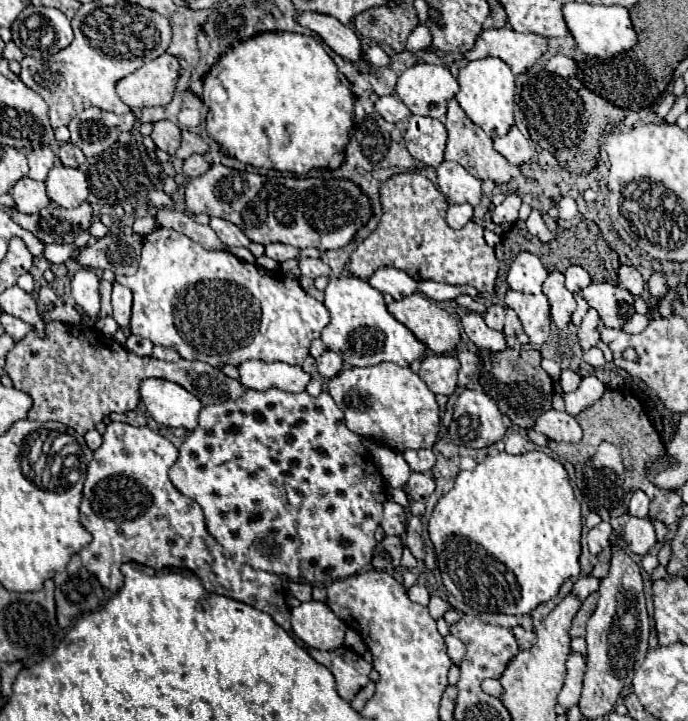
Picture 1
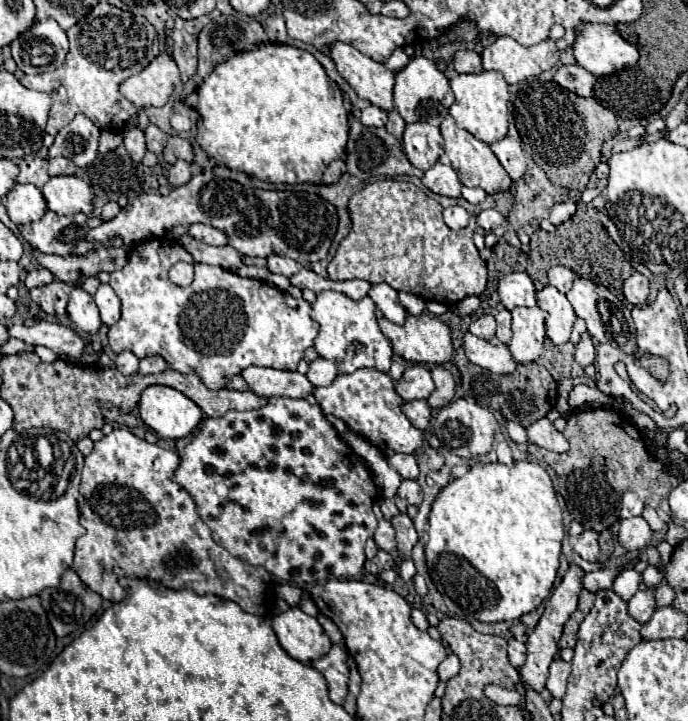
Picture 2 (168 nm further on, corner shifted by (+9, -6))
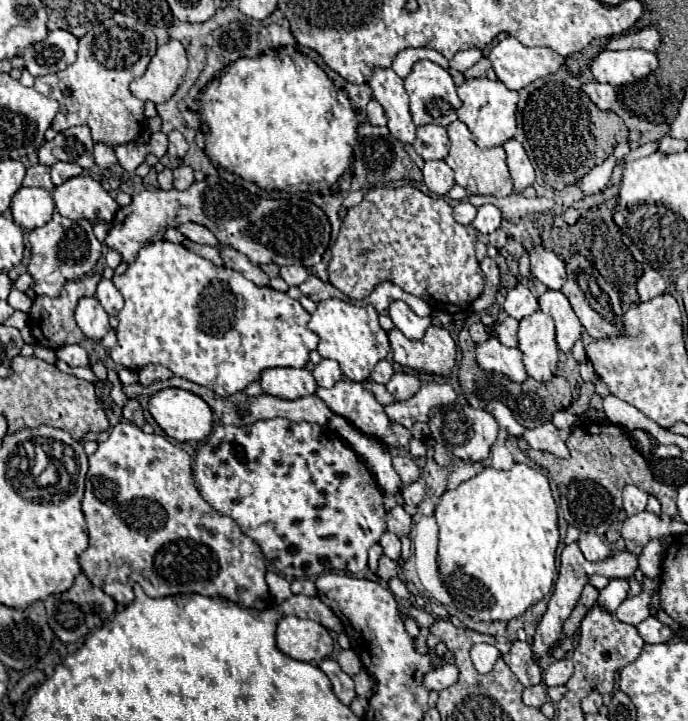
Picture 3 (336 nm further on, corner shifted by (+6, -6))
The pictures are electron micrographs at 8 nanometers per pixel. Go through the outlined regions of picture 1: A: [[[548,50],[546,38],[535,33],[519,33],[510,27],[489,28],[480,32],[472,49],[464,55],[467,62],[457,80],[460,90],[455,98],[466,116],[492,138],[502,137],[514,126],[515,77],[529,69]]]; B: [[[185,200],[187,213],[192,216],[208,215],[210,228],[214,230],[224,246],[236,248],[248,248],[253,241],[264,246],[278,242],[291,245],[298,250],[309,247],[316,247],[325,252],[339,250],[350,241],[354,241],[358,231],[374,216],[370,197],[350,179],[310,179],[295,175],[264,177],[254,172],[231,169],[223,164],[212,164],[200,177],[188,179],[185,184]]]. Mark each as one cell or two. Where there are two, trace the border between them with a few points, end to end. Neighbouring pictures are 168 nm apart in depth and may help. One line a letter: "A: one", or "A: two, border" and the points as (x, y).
A: two, border (466, 61), (489, 55), (498, 56), (515, 76)
B: two, border (210, 218), (218, 216), (233, 222), (251, 241)

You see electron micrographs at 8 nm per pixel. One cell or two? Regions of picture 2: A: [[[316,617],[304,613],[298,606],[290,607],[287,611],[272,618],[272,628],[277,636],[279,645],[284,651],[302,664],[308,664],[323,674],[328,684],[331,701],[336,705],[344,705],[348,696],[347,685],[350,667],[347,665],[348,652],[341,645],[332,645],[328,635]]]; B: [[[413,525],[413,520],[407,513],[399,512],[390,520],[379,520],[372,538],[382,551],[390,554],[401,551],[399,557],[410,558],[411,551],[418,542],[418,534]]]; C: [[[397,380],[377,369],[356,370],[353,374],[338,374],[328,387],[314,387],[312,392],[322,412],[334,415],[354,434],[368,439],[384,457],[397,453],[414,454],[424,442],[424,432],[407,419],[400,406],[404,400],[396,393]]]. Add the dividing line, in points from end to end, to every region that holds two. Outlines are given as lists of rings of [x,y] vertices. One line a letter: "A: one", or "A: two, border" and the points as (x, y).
A: two, border (332, 645), (325, 654), (308, 664)
B: two, border (390, 520), (389, 522), (395, 533), (396, 550)
C: one

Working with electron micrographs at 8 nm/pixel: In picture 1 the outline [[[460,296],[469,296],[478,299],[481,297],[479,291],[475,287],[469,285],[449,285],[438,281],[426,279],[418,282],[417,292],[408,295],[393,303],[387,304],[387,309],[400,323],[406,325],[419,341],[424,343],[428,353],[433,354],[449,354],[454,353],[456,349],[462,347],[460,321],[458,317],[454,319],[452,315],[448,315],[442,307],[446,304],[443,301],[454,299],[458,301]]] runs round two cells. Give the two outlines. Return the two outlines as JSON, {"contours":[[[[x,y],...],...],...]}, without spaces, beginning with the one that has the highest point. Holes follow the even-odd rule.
{"contours":[[[[431,279],[419,281],[417,292],[440,304],[446,304],[443,301],[448,301],[448,299],[454,299],[454,302],[456,302],[460,296],[469,296],[475,299],[481,297],[475,287],[469,285],[449,285],[448,283],[431,281]]],[[[419,292],[387,304],[387,309],[391,315],[406,325],[406,328],[410,329],[414,336],[424,343],[428,353],[454,353],[456,349],[462,347],[460,321],[458,317],[454,319],[452,315],[448,315],[442,307],[444,305],[430,300],[429,297]]]]}

